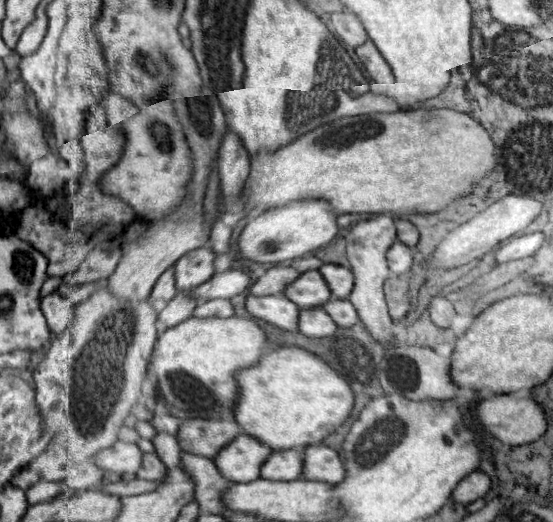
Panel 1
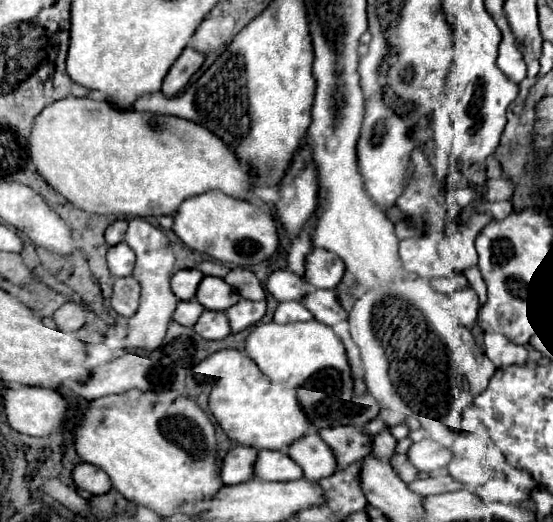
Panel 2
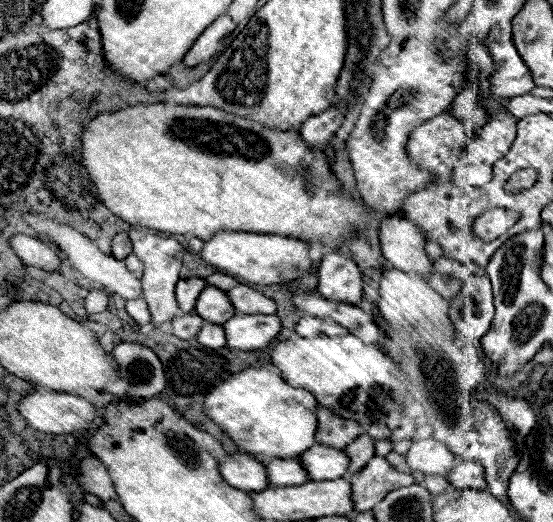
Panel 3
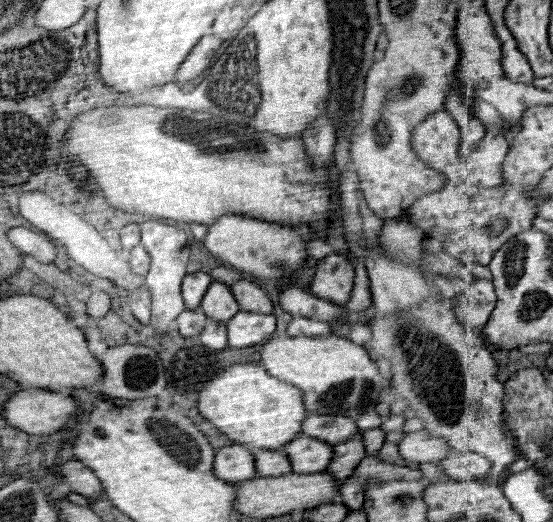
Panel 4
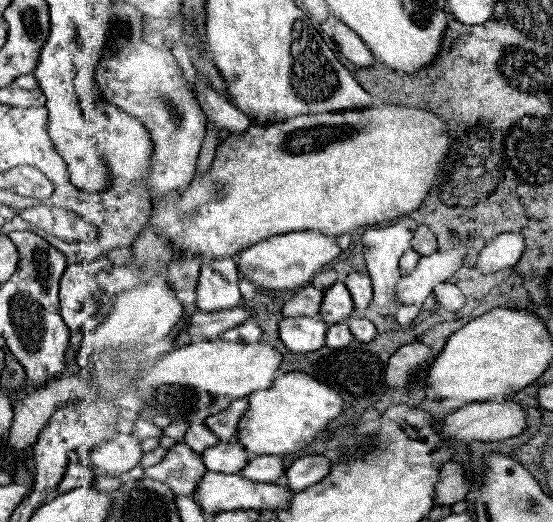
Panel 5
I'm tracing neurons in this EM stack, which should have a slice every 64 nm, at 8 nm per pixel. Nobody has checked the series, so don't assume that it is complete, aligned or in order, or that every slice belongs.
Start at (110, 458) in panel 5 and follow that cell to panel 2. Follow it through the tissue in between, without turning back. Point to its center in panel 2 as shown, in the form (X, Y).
(426, 455)

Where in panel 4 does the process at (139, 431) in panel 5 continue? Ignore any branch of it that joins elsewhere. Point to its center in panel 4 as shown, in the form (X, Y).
(394, 423)

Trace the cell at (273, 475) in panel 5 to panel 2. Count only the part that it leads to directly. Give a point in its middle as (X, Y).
(271, 466)

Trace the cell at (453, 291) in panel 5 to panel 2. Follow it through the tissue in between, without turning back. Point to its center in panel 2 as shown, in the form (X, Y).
(70, 318)

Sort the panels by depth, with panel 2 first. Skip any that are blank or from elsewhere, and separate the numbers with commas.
2, 1, 4, 3, 5

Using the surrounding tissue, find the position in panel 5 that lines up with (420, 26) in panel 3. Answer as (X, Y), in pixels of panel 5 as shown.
(140, 13)

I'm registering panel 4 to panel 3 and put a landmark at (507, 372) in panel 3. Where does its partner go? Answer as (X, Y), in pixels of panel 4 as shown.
(510, 362)

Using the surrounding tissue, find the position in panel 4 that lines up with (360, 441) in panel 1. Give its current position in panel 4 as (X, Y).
(190, 439)

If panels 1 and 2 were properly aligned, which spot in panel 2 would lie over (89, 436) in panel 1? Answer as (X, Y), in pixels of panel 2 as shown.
(464, 438)

